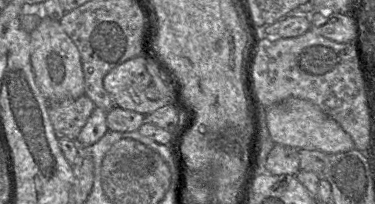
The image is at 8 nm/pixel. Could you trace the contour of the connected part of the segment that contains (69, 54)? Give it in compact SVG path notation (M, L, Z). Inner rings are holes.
M43 17L39 25L29 34L31 38L30 59L35 81L47 101L61 102L84 95L84 74L80 53L60 22Z

